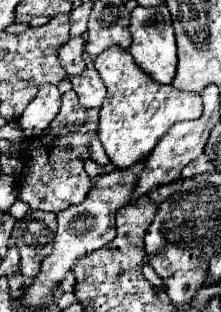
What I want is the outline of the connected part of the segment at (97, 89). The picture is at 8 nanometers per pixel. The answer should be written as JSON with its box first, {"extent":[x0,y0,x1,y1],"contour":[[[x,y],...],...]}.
{"extent":[72,54,106,108],"contour":[[[86,54],[86,70],[82,74],[78,74],[78,78],[72,78],[72,86],[80,98],[80,104],[86,108],[96,108],[106,98],[104,82],[98,76],[98,72],[94,68],[94,60],[88,54]]]}

